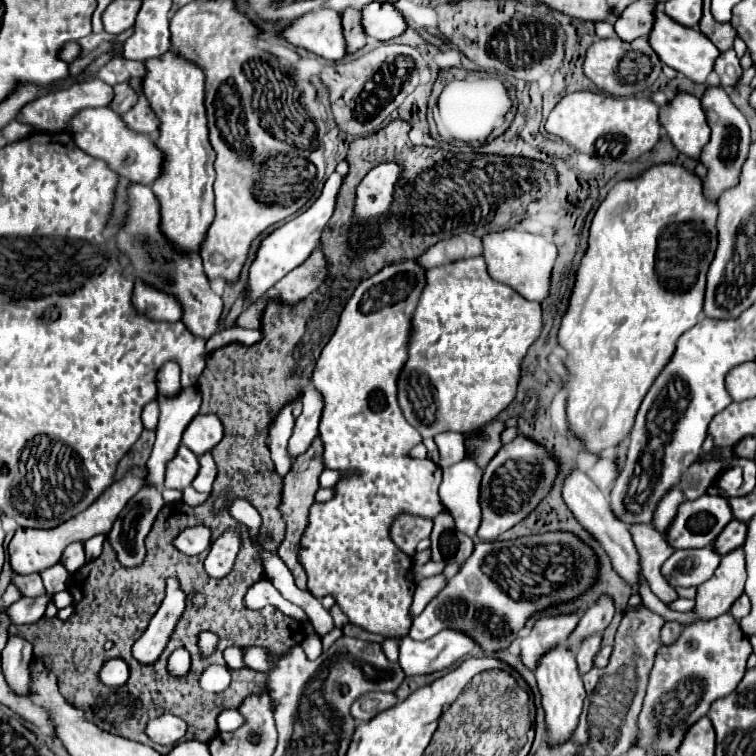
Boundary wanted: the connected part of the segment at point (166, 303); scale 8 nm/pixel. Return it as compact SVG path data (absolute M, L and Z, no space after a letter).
M135 282L133 304L151 320L177 322L183 316L183 308L175 296L171 296L169 292L161 292L145 282Z

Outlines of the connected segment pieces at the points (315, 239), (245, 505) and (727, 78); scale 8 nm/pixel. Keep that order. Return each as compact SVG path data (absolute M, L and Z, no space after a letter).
M333 172L329 176L329 180L325 182L321 196L303 214L289 220L287 224L283 224L275 232L271 232L261 242L259 252L257 252L257 258L253 260L253 264L251 264L251 268L248 271L249 290L251 290L251 300L253 302L257 302L273 284L277 284L283 276L299 266L317 248L323 228L327 226L329 218L335 212L335 202L337 202L341 184L343 184L343 176L339 176L337 172Z
M235 500L231 502L229 506L229 512L235 520L239 520L241 524L245 524L251 532L251 536L255 536L259 532L259 526L261 526L261 516L259 512L247 502L247 500Z
M733 48L727 50L727 52L721 52L721 56L715 60L715 72L721 78L721 86L725 90L733 88L739 82L741 74L743 74L743 68L741 68L739 58L737 58Z

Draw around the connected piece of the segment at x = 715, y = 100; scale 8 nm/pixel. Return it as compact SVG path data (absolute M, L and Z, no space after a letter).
M713 86L707 88L703 100L703 110L711 128L711 138L709 144L705 144L705 150L701 150L699 160L709 168L707 180L705 180L705 194L711 200L717 200L721 192L725 192L727 188L735 186L739 180L739 170L747 158L749 146L751 146L751 138L749 138L749 124L745 120L745 116L733 106L733 102L729 100L727 92L721 86Z

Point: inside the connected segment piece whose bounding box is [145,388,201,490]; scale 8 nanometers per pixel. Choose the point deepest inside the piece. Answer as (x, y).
(176, 413)

